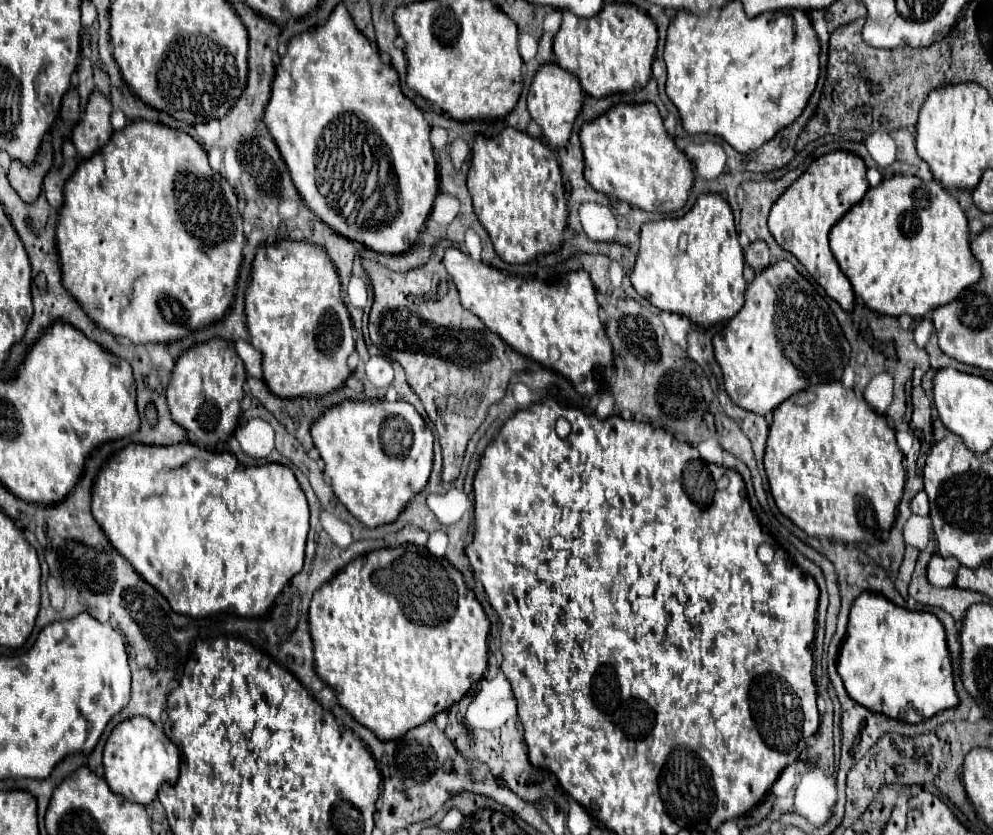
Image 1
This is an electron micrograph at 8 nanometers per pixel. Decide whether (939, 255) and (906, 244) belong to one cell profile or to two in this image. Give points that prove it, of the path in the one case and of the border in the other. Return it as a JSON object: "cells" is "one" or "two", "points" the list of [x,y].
{"cells":"one","points":[[938,251],[909,261]]}

